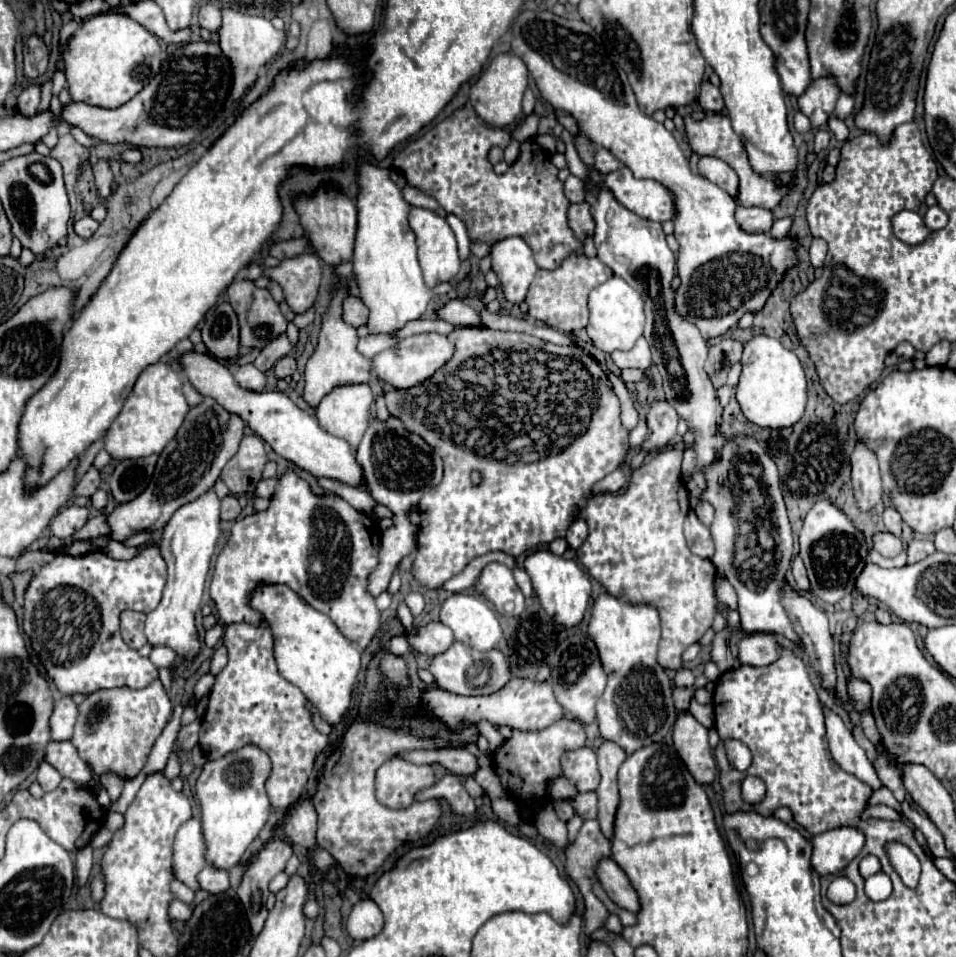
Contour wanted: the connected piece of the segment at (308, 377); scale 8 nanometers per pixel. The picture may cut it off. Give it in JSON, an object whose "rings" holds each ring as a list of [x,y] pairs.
{"rings":[[[335,289],[333,301],[329,305],[329,311],[323,315],[323,325],[319,333],[319,343],[315,353],[309,357],[305,367],[305,389],[303,399],[309,407],[317,409],[319,401],[331,393],[331,389],[339,385],[359,385],[369,381],[371,377],[371,359],[365,359],[361,353],[357,353],[357,333],[355,327],[341,321],[341,301],[347,297],[347,289]]]}

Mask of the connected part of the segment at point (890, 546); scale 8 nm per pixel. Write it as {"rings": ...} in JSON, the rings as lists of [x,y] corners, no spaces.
{"rings":[[[877,533],[873,537],[873,547],[883,557],[897,557],[903,551],[903,541],[895,535],[889,535],[889,533]]]}

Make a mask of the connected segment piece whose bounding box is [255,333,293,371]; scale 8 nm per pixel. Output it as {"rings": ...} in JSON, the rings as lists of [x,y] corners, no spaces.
{"rings":[[[281,333],[281,335],[279,335],[279,337],[275,337],[273,341],[269,341],[269,345],[265,345],[265,347],[263,347],[261,355],[255,359],[255,365],[257,365],[261,371],[267,371],[267,369],[271,369],[271,367],[275,365],[275,361],[277,361],[277,359],[281,359],[281,357],[289,355],[289,353],[291,353],[291,349],[293,349],[291,341],[287,339],[287,335],[285,335],[285,333]]]}

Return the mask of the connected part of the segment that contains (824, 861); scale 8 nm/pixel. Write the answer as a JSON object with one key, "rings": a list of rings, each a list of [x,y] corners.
{"rings":[[[839,827],[815,835],[811,841],[811,865],[819,875],[835,875],[851,863],[851,859],[861,851],[863,843],[863,833],[853,827]]]}

